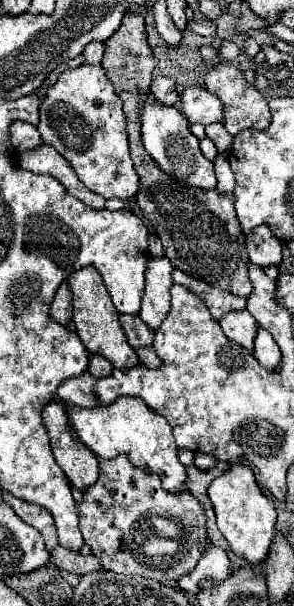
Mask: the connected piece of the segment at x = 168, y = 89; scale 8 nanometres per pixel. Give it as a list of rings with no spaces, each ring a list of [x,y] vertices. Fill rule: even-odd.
[[[155,77],[151,83],[151,93],[163,105],[175,105],[177,103],[177,85],[175,85],[173,77]]]

